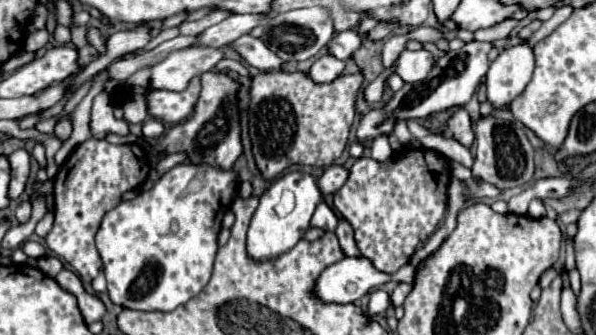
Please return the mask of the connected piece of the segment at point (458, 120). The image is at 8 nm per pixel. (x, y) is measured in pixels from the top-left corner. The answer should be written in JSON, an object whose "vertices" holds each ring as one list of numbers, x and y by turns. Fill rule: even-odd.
{"vertices":[[459,108,459,110,451,116,449,128,447,128,445,136,451,136,451,138,459,140,463,146,471,146,471,142,475,140,475,134,473,134,473,128,471,128,471,120,469,120,467,110]]}

